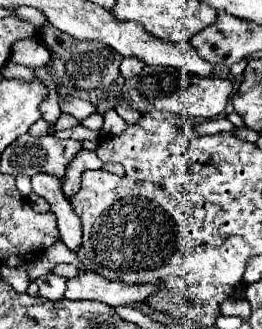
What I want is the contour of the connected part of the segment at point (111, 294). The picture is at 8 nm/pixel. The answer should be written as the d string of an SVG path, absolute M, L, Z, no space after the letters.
M84 272L76 278L66 280L64 298L68 300L98 300L108 306L128 306L134 302L146 300L156 288L154 286L136 286L124 282L110 282L100 278L96 272Z

